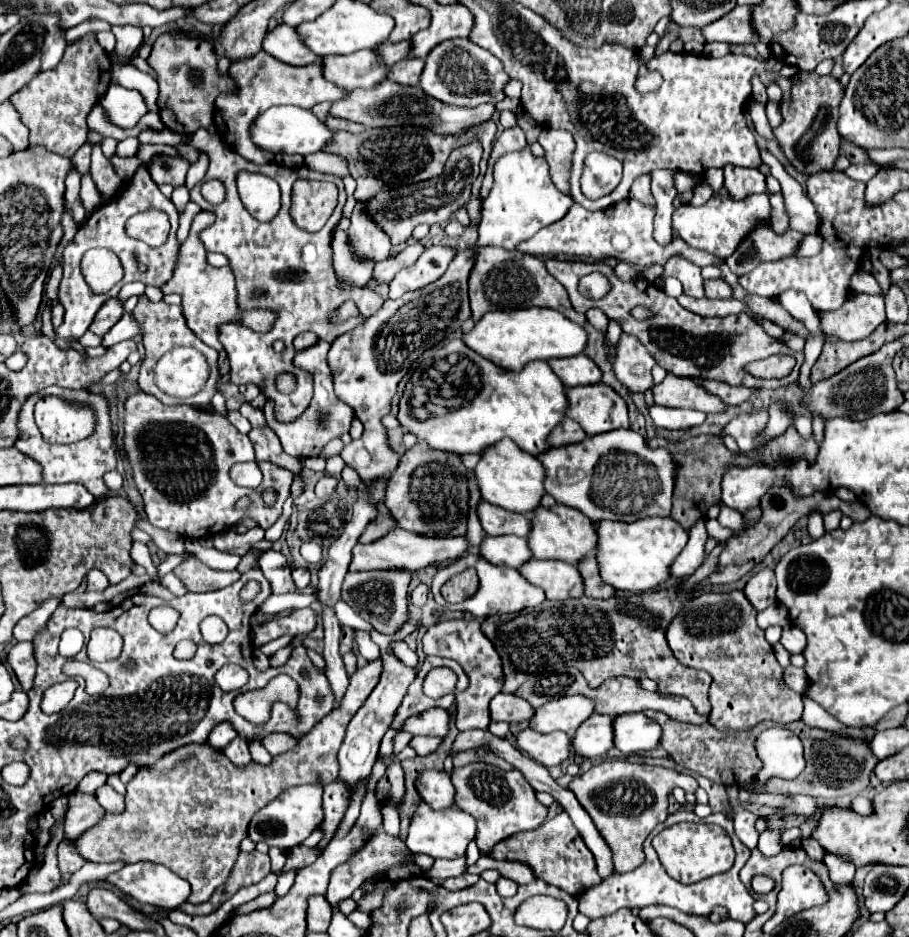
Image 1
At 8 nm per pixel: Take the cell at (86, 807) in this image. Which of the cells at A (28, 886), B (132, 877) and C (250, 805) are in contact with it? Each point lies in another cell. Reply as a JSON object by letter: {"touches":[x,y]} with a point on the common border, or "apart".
{"A":{"touches":[63,830]},"B":"apart","C":{"touches":[90,827]}}

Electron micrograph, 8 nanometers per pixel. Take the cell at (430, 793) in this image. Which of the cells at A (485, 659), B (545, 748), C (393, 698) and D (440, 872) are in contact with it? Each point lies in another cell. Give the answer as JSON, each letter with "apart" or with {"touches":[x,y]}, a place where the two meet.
{"A":"apart","B":"apart","C":"apart","D":"apart"}

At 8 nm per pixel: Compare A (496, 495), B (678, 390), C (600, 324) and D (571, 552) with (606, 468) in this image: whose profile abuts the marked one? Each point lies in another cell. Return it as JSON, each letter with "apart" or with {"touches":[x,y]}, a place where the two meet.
{"A":{"touches":[544,472]},"B":"apart","C":"apart","D":{"touches":[577,509]}}

